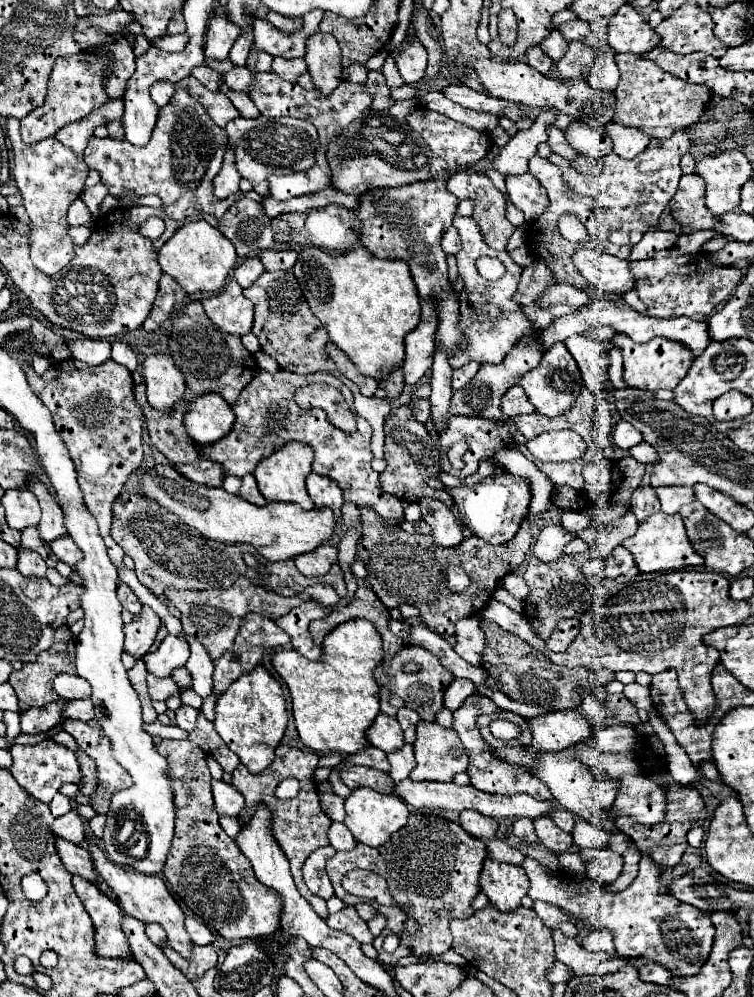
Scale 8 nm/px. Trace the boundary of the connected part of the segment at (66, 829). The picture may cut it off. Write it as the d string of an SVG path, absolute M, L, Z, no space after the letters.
M70 811L62 817L56 817L52 831L54 831L56 837L66 839L66 841L76 843L76 845L84 841L84 821L76 811Z

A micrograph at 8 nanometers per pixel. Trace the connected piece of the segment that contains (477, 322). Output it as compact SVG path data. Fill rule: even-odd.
M454 217L454 227L460 233L462 239L462 249L458 251L456 259L458 259L458 271L464 279L464 289L458 295L460 299L460 321L458 327L462 331L462 335L466 337L466 349L456 351L450 357L450 365L452 369L466 365L468 361L478 361L478 363L500 363L506 353L514 347L514 343L532 331L532 327L528 325L528 319L522 315L520 305L516 305L512 301L512 295L518 287L520 275L522 275L522 267L518 267L512 257L508 253L500 253L496 249L490 249L488 245L484 245L482 241L482 233L478 233L478 225L474 225L472 217ZM488 255L488 257L498 257L504 265L506 265L506 275L502 275L498 281L486 281L478 275L476 271L476 259Z

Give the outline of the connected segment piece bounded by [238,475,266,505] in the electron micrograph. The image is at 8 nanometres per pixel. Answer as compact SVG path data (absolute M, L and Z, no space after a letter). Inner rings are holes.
M252 475L242 477L242 487L240 487L238 495L240 495L242 499L246 499L246 501L254 503L254 505L266 505L266 499L260 495L260 491L258 491L256 481L254 481L254 477L252 477Z

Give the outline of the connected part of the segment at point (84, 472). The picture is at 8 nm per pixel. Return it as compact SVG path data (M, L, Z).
M68 359L68 361L62 361L62 363L56 363L54 367L50 367L44 375L36 375L32 367L26 367L26 377L28 377L28 383L32 387L32 391L40 397L40 401L50 409L52 417L54 417L54 425L56 425L56 431L60 433L64 445L68 447L70 451L70 457L76 465L76 473L78 473L78 483L80 483L80 489L84 493L84 501L90 509L90 513L96 517L98 525L100 525L100 535L108 547L108 557L112 559L116 569L118 569L118 577L121 582L127 584L136 594L138 599L143 605L150 606L155 613L160 617L161 621L165 624L166 629L170 635L174 637L186 637L188 645L190 645L190 659L186 663L186 669L192 677L192 689L202 697L210 697L212 695L212 671L214 671L214 663L208 655L208 651L194 639L194 637L188 637L184 631L182 631L182 625L179 619L174 617L168 610L167 606L162 603L149 589L144 587L138 580L134 571L125 569L124 563L122 563L122 557L124 557L124 551L116 545L116 541L110 537L110 523L112 523L112 501L120 495L124 483L128 481L128 477L138 471L140 463L142 463L142 425L144 425L144 415L142 415L142 409L138 407L136 399L134 399L134 379L132 379L132 373L118 365L116 361L108 359L104 361L102 365L96 365L96 367L90 367L82 361L76 361L76 359Z

